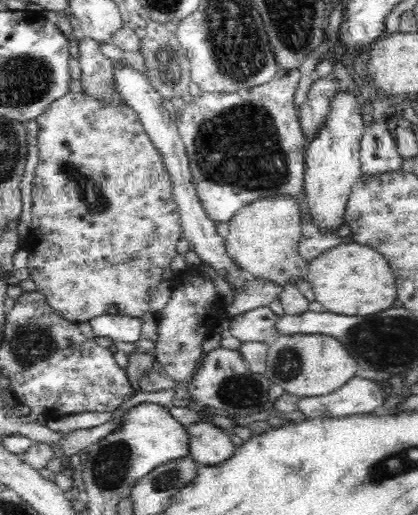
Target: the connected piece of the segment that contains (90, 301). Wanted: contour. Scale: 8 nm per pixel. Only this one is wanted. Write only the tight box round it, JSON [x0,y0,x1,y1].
[28,91,183,322]

